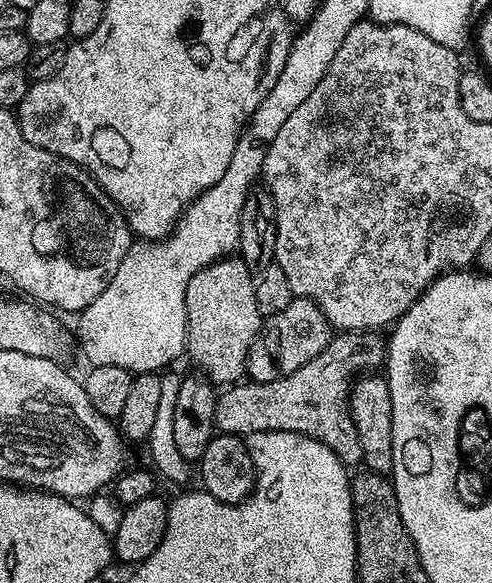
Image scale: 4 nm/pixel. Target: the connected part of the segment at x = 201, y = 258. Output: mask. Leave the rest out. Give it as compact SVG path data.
M312 16L310 22L302 32L295 37L293 46L289 50L289 58L285 58L285 70L281 70L281 78L273 82L273 90L257 106L257 110L251 115L251 121L247 127L239 133L239 141L233 150L233 158L229 158L229 170L221 174L221 182L217 182L209 190L205 190L194 202L187 207L180 216L175 227L168 236L164 236L158 242L135 242L125 254L121 266L117 266L117 274L109 278L109 286L82 312L78 313L79 320L79 344L87 355L88 365L94 366L121 366L133 374L144 372L158 373L159 368L171 364L180 355L184 355L187 346L187 311L185 310L185 286L193 274L197 274L205 266L209 266L215 260L230 257L239 246L239 219L241 218L241 206L245 206L245 198L256 187L257 181L263 175L263 163L265 154L269 150L269 144L273 138L277 138L282 124L289 119L289 114L313 94L311 86L317 86L321 78L325 78L325 72L303 72L303 54L315 54L317 50L329 48L331 40L327 40L327 26L319 24L319 19Z

